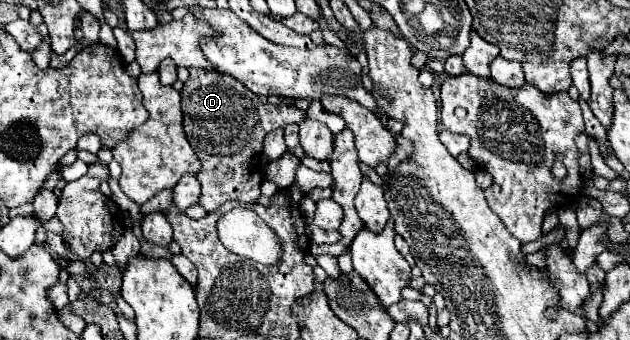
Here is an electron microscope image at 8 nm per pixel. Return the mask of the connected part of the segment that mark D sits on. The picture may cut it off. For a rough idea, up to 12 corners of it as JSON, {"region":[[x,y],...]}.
{"region":[[190,68],[186,138],[200,206],[254,204],[264,136],[300,124],[236,78]]}

